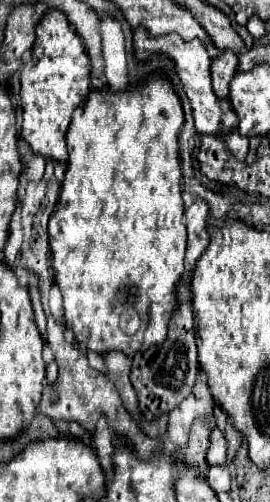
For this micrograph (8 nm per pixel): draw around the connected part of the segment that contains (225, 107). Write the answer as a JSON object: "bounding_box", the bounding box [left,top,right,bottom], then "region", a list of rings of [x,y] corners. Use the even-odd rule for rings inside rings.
{"bounding_box":[133,26,249,160],"region":[[[141,26],[133,28],[133,50],[139,62],[143,62],[145,52],[151,54],[163,54],[167,58],[171,58],[175,62],[175,74],[181,80],[183,92],[187,94],[191,106],[193,106],[193,118],[195,118],[195,128],[201,134],[215,134],[215,130],[223,130],[223,142],[229,146],[229,150],[235,154],[237,160],[245,160],[247,156],[247,148],[249,148],[249,140],[245,136],[241,136],[237,130],[231,130],[233,126],[237,126],[237,116],[233,114],[231,106],[227,102],[221,102],[213,88],[211,88],[211,72],[209,72],[209,56],[205,46],[201,44],[201,40],[181,40],[181,36],[177,34],[167,34],[167,36],[151,36],[145,28],[141,30]]]}

